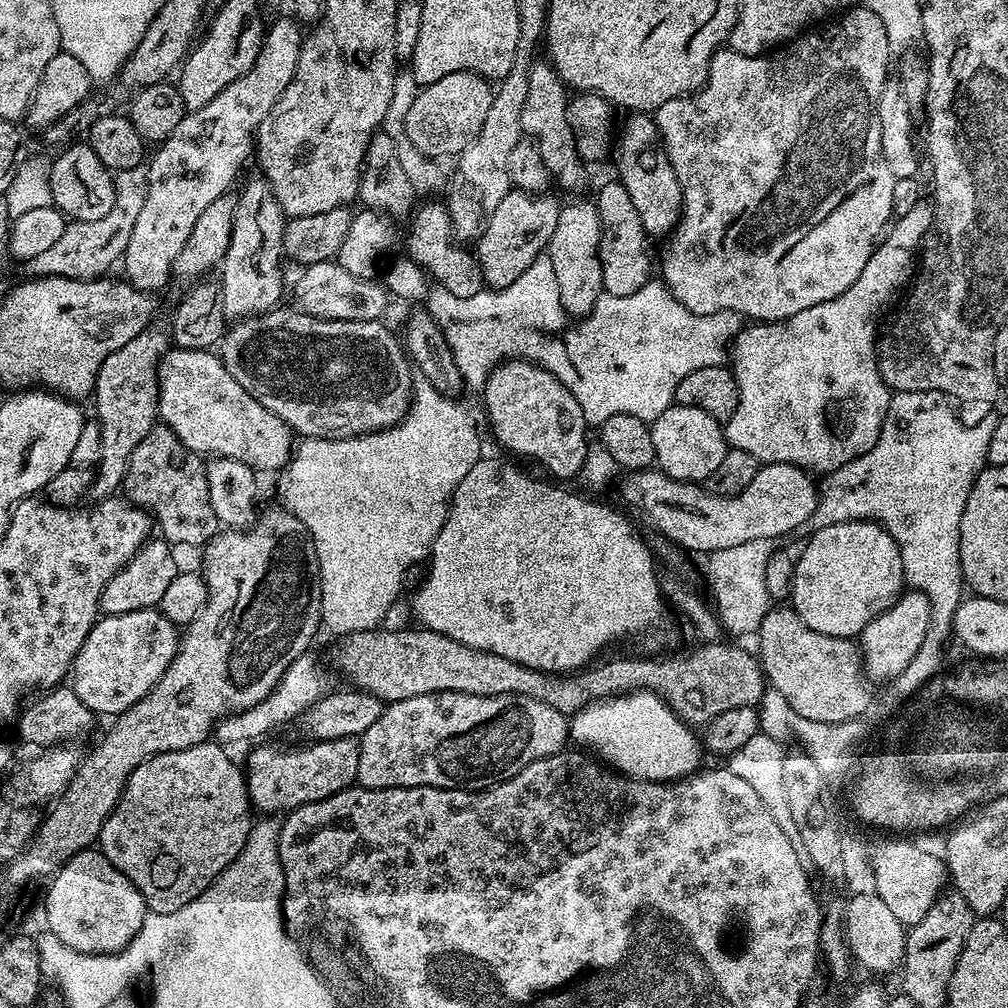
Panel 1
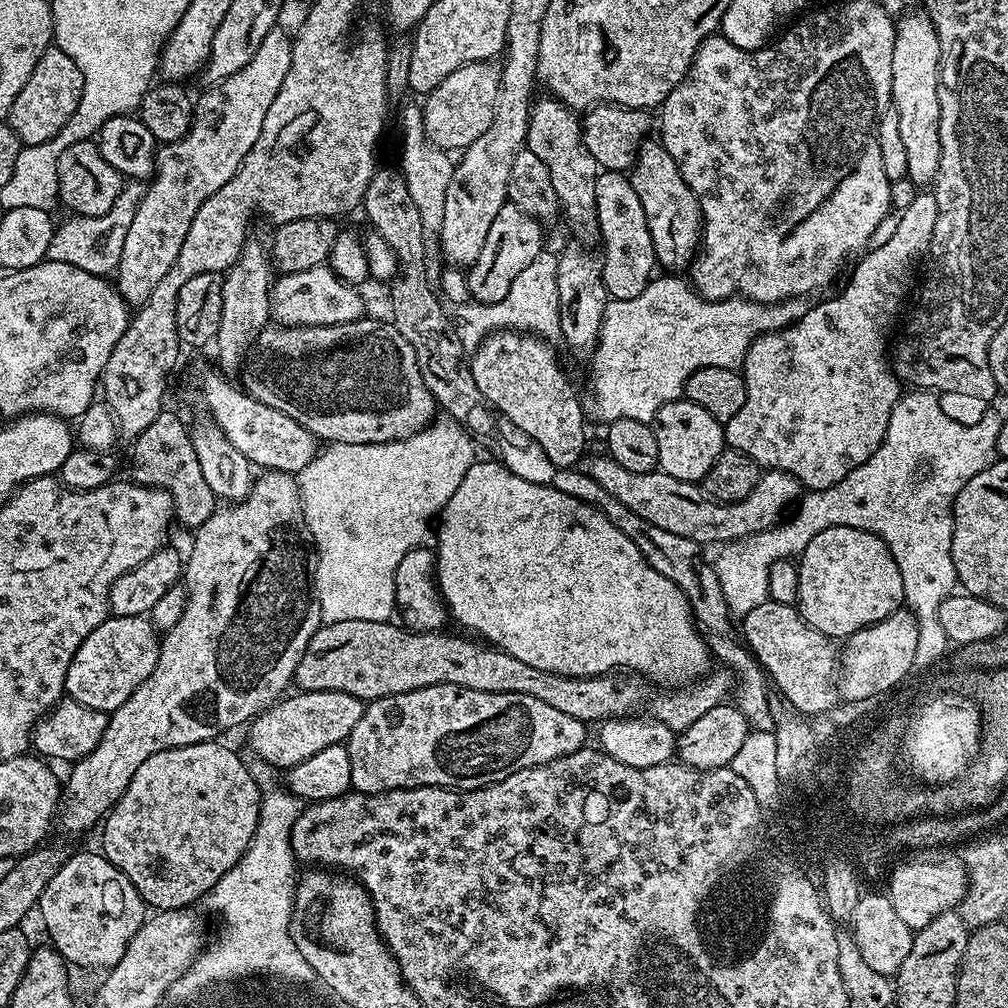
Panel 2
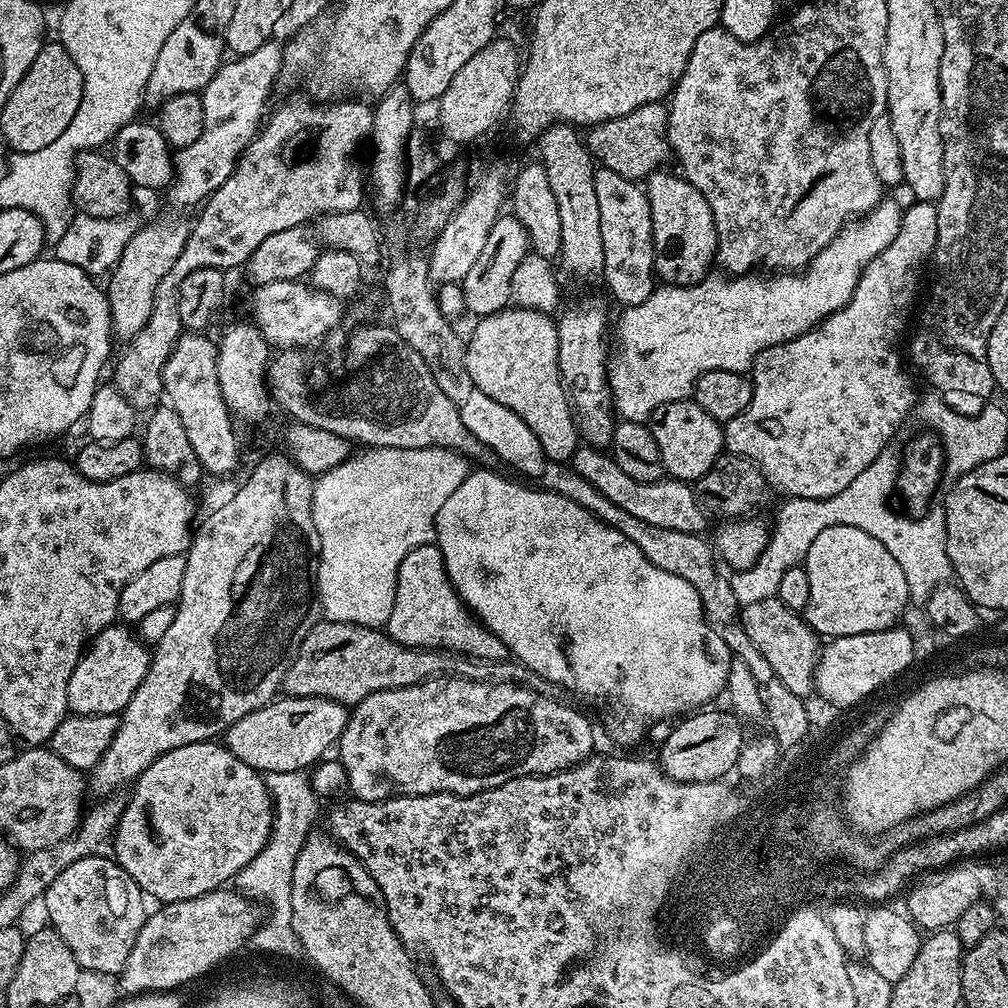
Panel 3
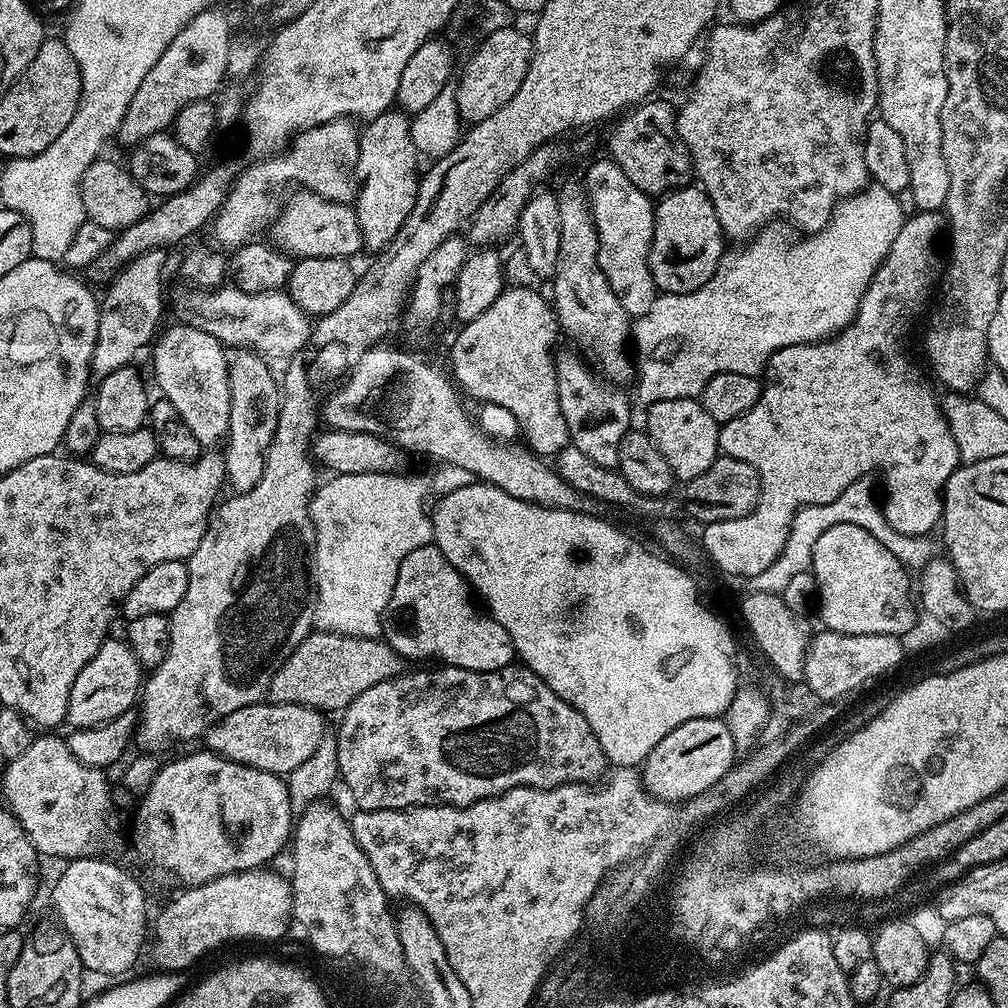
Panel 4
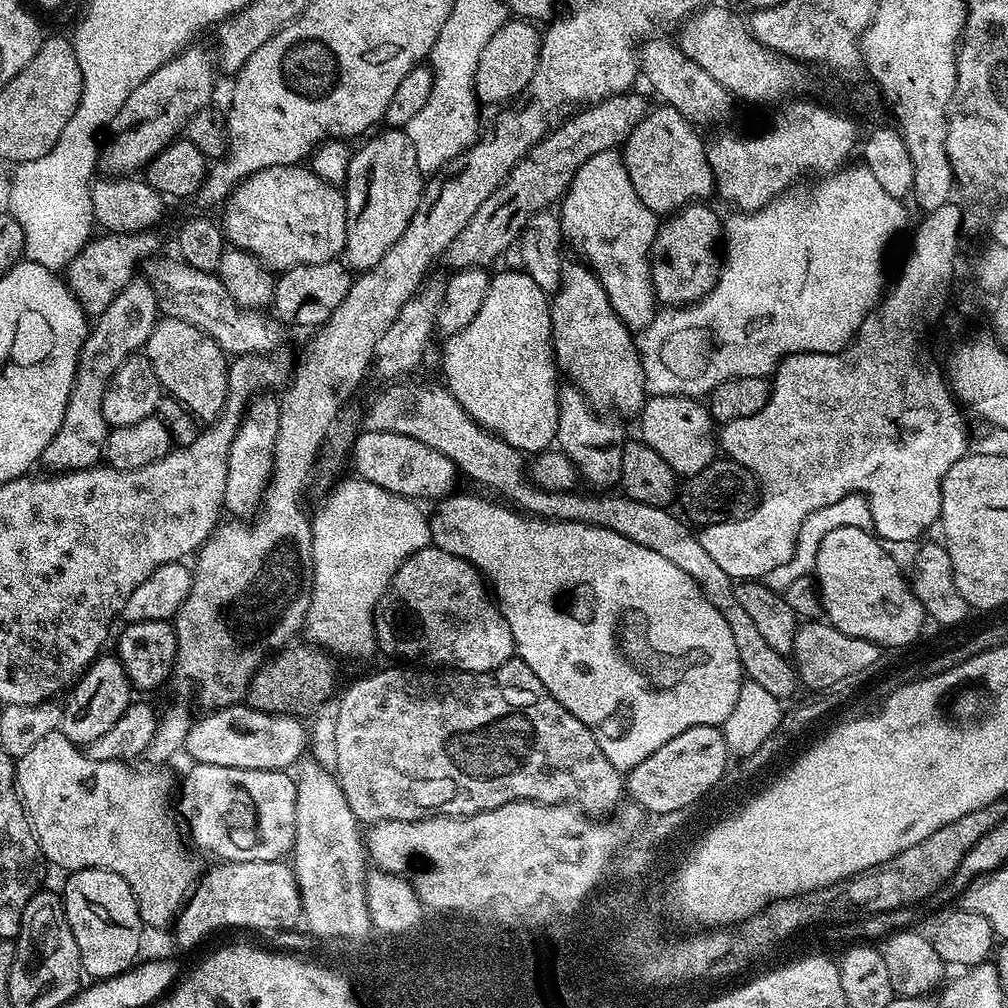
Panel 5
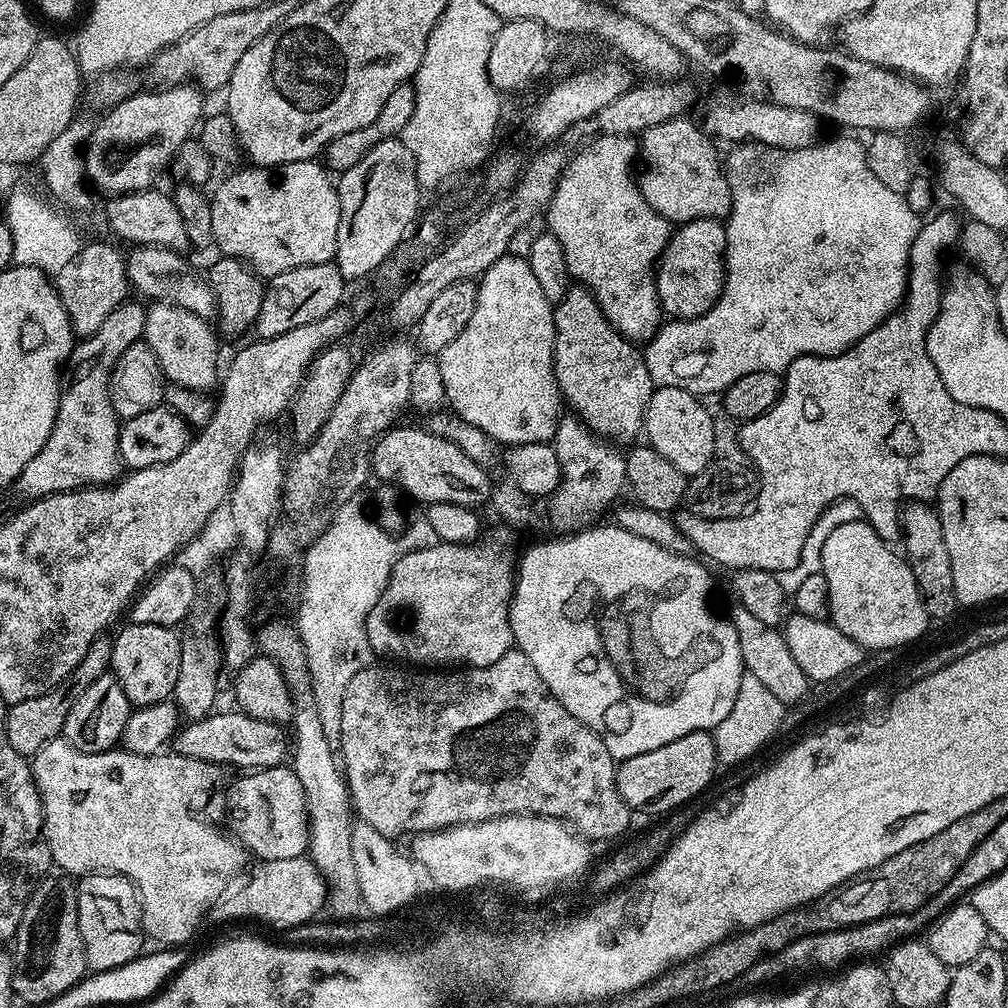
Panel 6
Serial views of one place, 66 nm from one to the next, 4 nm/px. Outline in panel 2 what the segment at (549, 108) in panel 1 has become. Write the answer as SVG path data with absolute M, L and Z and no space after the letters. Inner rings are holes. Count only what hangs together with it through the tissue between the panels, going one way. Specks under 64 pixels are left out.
M537 99L531 105L526 147L538 154L542 162L546 162L546 170L550 170L550 178L554 182L554 194L558 194L563 219L568 219L573 234L580 239L577 241L595 241L600 231L600 224L596 220L596 179L602 169L598 162L594 162L594 154L586 150L584 130L577 113L560 100L547 99Z

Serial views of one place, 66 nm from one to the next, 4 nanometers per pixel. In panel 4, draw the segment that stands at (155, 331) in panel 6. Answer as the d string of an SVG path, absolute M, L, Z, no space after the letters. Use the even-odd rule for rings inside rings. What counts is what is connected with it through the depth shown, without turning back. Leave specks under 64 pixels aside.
M172 322L166 328L155 337L151 349L152 372L160 387L159 395L178 410L182 422L190 426L190 434L198 438L200 445L219 445L227 437L230 426L229 353L218 338L192 325Z

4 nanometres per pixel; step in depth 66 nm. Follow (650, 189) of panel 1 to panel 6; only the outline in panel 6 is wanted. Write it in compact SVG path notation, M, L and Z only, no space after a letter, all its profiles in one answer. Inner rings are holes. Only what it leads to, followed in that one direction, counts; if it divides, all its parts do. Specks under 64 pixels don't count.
M691 220L673 231L656 266L656 293L665 317L698 318L720 300L724 289L725 246L724 224L719 220Z

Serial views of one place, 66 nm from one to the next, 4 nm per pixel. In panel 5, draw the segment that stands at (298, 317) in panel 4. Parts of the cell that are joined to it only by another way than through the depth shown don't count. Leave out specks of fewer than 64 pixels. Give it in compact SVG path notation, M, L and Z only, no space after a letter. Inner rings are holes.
M163 256L149 257L142 268L142 274L148 284L155 290L157 304L161 313L164 316L176 317L180 321L189 322L192 326L197 326L208 336L216 340L216 344L226 354L237 355L257 355L270 354L276 350L282 338L283 325L280 324L275 317L260 311L259 309L246 309L241 307L236 300L234 300L229 291L222 285L220 277L215 273L202 271L188 265L179 257L162 258Z

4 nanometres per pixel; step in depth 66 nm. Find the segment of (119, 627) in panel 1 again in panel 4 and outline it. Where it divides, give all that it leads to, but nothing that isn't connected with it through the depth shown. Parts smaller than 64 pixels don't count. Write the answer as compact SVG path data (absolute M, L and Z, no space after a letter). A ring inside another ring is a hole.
M109 638L104 645L82 666L82 674L74 678L68 699L67 723L73 729L98 727L126 711L133 710L142 691L142 669L131 646L123 639Z

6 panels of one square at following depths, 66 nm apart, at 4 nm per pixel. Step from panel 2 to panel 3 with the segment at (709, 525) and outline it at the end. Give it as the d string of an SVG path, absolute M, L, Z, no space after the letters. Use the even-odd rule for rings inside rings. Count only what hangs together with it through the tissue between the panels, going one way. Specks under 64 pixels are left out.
M591 446L577 447L570 461L571 468L582 478L590 482L599 493L604 494L617 506L622 506L629 514L650 522L653 526L665 527L666 530L703 533L705 509L695 491L685 481L665 478L658 482L638 482L630 474L622 471L622 466L614 462L607 452Z

